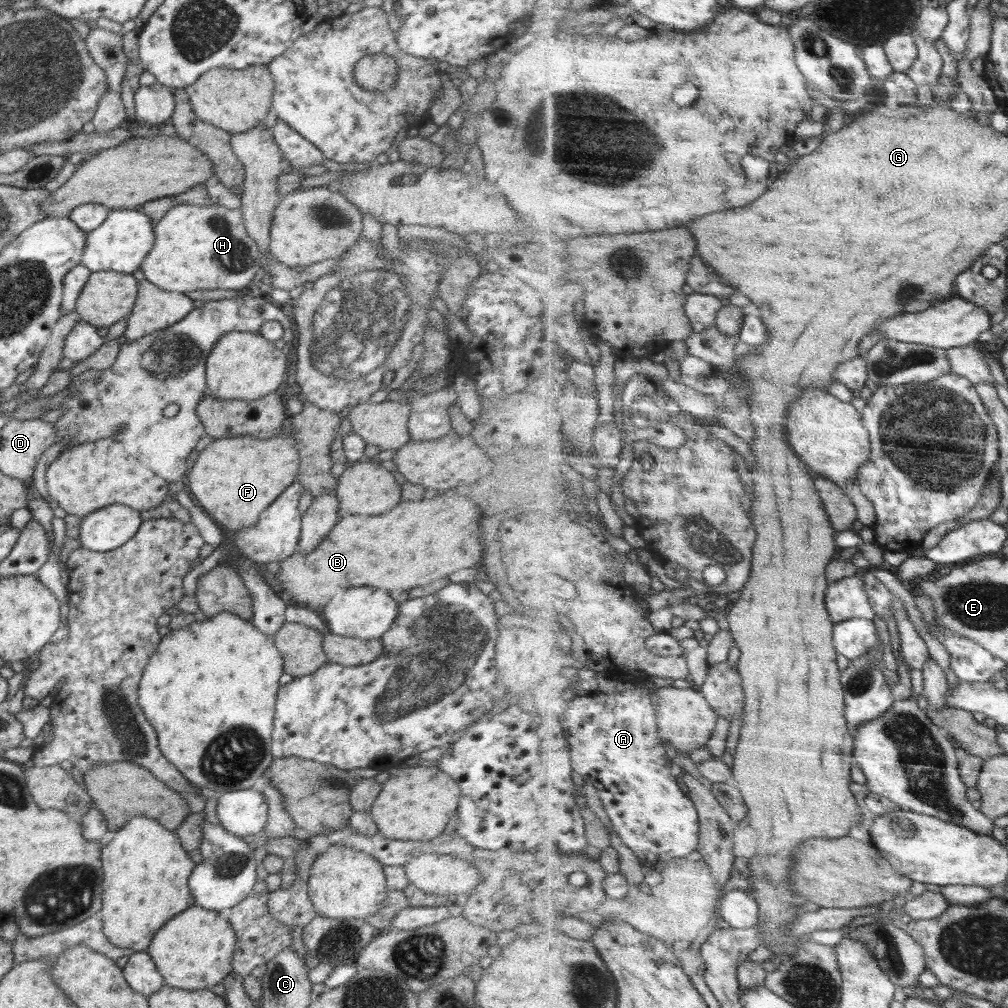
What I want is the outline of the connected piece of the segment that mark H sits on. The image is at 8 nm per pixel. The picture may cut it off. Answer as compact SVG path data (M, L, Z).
M178 205L155 223L152 250L139 266L146 280L177 293L195 290L241 290L263 266L262 254L249 237L240 209L221 205Z

